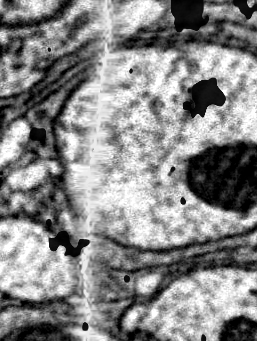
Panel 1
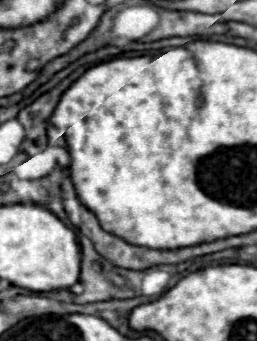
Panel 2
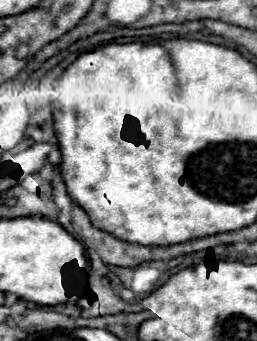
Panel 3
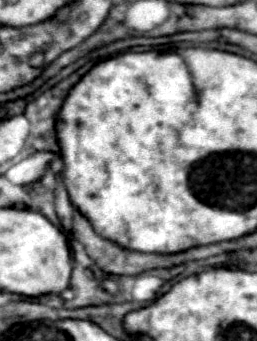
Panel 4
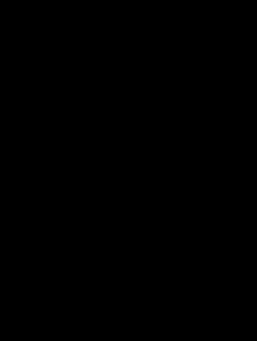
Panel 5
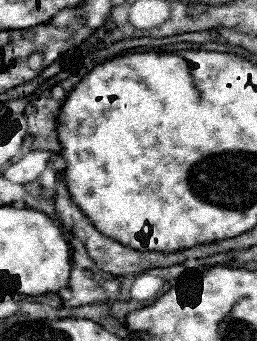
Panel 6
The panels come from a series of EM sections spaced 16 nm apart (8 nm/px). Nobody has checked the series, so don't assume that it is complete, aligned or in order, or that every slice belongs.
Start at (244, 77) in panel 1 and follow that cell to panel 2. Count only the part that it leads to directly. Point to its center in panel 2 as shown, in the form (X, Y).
(173, 145)

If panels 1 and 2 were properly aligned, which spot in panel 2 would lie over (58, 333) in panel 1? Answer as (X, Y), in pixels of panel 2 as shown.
(65, 322)

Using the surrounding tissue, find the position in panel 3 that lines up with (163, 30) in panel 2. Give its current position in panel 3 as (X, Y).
(155, 16)

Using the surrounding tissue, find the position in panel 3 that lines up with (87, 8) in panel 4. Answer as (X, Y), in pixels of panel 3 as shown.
(71, 0)

